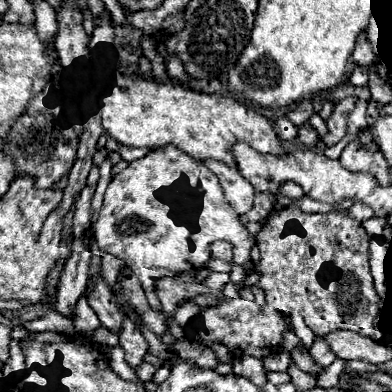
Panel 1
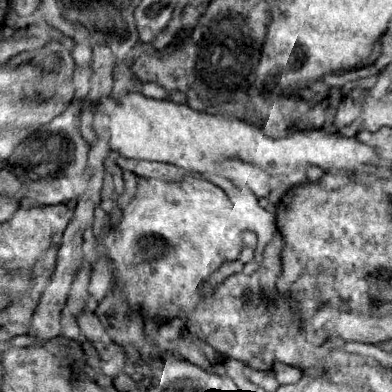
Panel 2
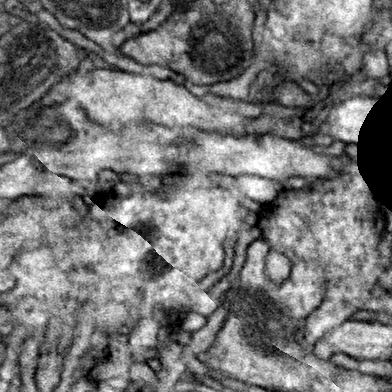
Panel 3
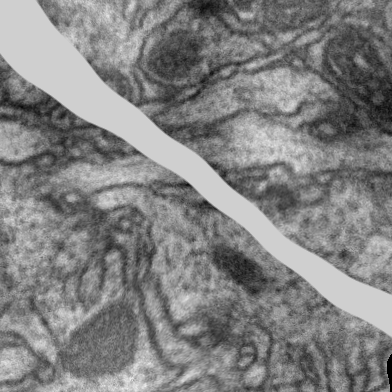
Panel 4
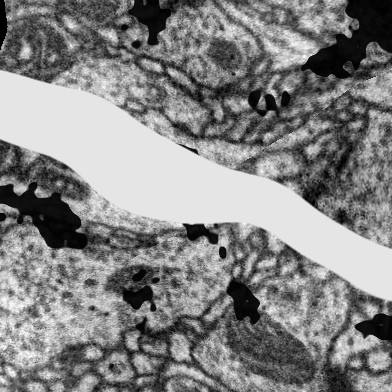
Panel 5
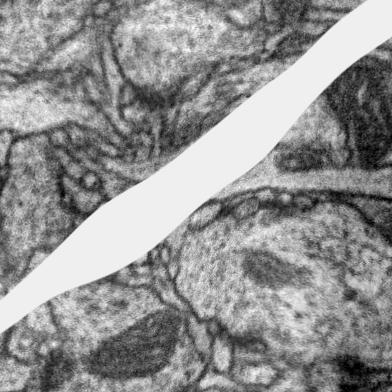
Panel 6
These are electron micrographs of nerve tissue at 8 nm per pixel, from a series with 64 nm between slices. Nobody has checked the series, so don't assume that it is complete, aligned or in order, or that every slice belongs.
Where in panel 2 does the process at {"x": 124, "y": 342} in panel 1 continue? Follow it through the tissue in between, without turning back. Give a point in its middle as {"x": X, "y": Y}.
{"x": 113, "y": 360}

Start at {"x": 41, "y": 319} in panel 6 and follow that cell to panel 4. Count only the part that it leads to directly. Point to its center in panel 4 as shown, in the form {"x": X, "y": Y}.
{"x": 30, "y": 327}

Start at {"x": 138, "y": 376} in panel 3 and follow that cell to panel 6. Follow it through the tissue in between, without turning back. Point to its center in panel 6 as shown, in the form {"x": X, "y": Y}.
{"x": 259, "y": 376}

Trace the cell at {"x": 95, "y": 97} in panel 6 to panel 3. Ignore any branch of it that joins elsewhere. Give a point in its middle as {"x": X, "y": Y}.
{"x": 288, "y": 94}

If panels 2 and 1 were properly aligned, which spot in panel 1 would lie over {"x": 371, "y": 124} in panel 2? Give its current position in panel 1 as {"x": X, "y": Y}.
{"x": 354, "y": 149}

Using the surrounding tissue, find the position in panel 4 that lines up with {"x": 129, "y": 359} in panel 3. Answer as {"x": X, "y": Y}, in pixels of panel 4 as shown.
{"x": 271, "y": 355}

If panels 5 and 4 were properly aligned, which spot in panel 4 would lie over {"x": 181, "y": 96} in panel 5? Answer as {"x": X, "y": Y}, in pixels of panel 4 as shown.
{"x": 215, "y": 97}

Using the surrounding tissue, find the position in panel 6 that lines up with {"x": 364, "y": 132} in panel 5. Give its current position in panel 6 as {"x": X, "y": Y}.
{"x": 47, "y": 161}

